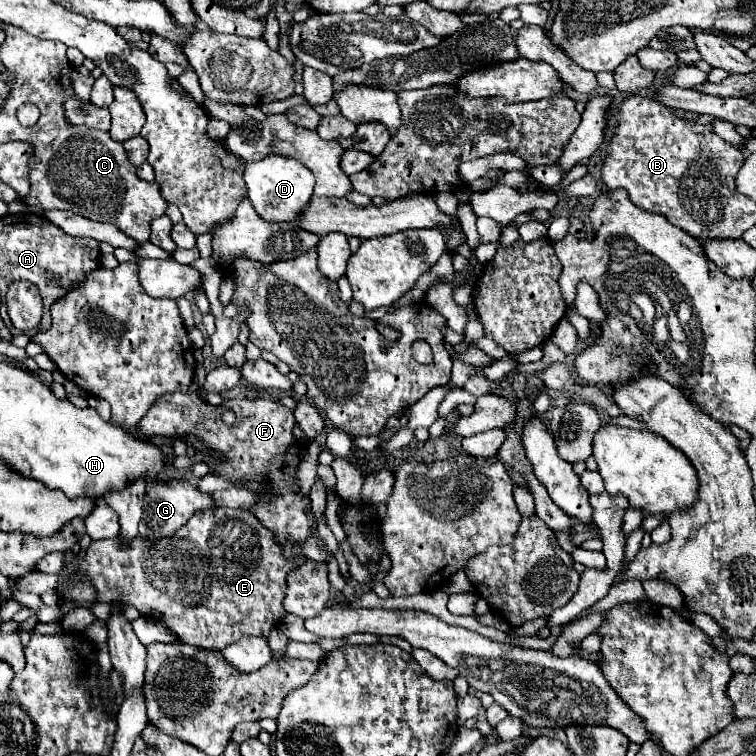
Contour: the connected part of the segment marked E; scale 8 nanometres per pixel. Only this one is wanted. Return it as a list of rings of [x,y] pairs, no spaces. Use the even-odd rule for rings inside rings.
[[[213,508],[195,512],[183,528],[167,538],[149,540],[137,536],[131,542],[125,542],[121,536],[115,536],[111,540],[95,540],[87,550],[83,568],[75,576],[59,582],[75,584],[75,580],[87,572],[87,576],[91,576],[91,584],[95,584],[95,590],[99,592],[99,602],[123,600],[135,606],[141,616],[171,628],[181,642],[215,650],[237,642],[245,634],[269,636],[271,628],[281,624],[285,618],[281,608],[283,588],[287,586],[285,576],[301,562],[305,560],[283,560],[271,532],[267,532],[267,528],[263,528],[251,512]]]

